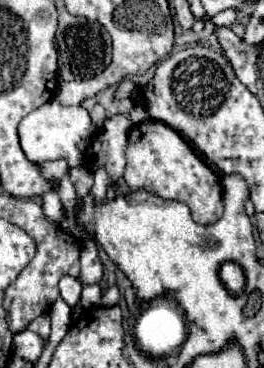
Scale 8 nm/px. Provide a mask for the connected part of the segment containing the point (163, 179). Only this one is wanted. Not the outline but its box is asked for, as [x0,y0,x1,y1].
[125,120,223,224]

